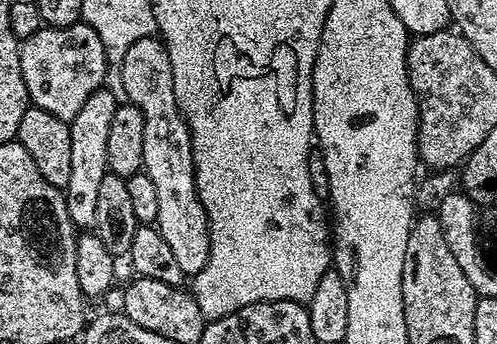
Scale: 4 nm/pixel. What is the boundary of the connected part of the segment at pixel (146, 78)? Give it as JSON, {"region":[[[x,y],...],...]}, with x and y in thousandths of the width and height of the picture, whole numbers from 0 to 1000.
{"region":[[[282,108],[249,154],[241,198],[245,265],[256,291],[290,328],[290,468],[286,497],[314,538],[318,584],[318,674],[338,701],[362,782],[378,805],[402,794],[423,733],[423,657],[410,596],[398,578],[390,523],[386,410],[374,346],[354,294],[346,235],[346,177],[324,110]]]}

